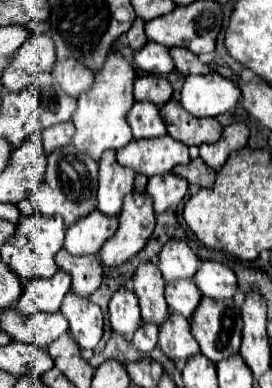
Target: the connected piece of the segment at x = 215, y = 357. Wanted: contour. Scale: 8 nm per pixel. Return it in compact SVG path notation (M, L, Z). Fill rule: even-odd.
M202 298L202 306L198 306L198 314L194 314L190 328L202 354L214 364L240 350L242 316L234 308L234 302L212 302L210 298Z

